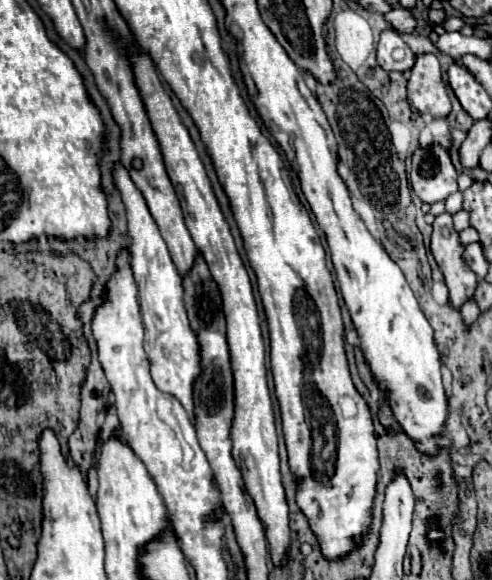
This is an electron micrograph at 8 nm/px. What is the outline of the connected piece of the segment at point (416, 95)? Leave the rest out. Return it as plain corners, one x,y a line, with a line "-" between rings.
434,54
416,56
416,64
408,80
408,102
420,114
434,118
448,116
452,110
446,86
440,76
440,64

